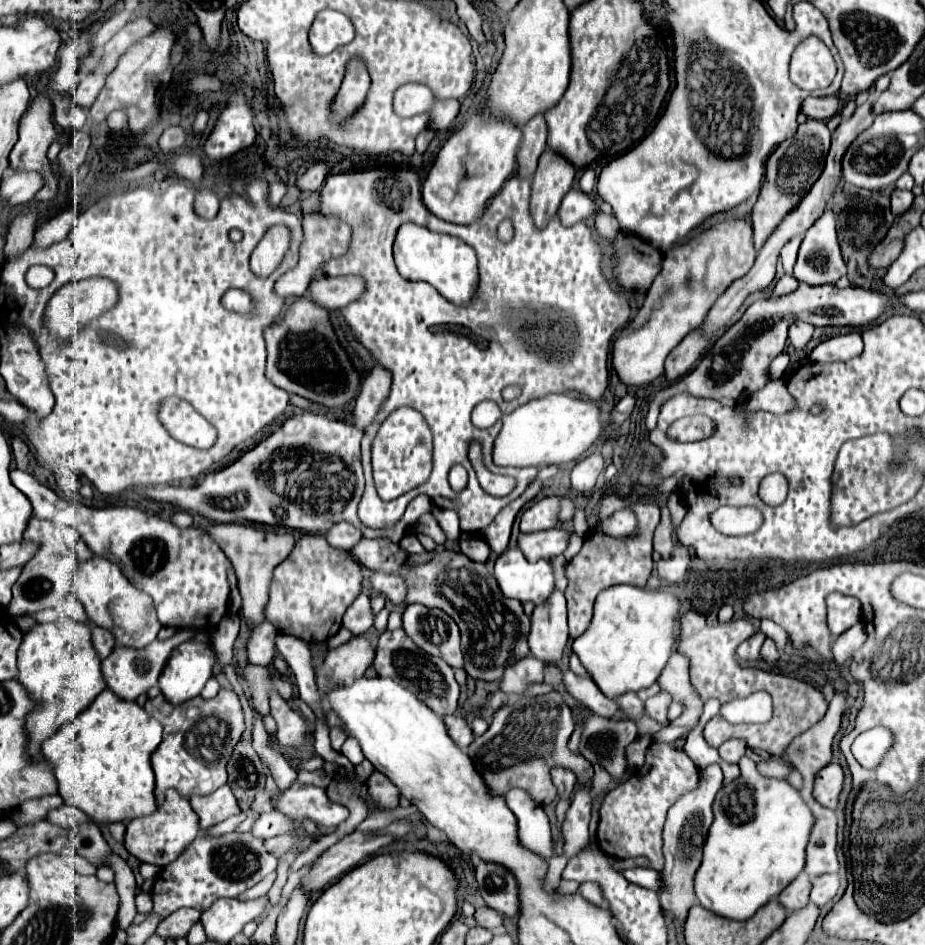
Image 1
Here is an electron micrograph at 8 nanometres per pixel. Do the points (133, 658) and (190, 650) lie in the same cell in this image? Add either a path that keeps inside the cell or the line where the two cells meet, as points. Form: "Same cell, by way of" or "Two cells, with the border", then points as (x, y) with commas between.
Two cells, with the border (158, 684), (159, 677), (162, 676), (163, 669), (173, 649), (177, 647)

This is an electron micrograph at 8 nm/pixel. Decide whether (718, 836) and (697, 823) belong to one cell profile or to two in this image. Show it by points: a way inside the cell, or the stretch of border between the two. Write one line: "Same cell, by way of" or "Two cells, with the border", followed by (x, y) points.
Two cells, with the border (693, 885), (695, 873), (702, 863), (702, 850), (710, 826), (714, 821), (712, 804), (716, 794), (724, 785)

